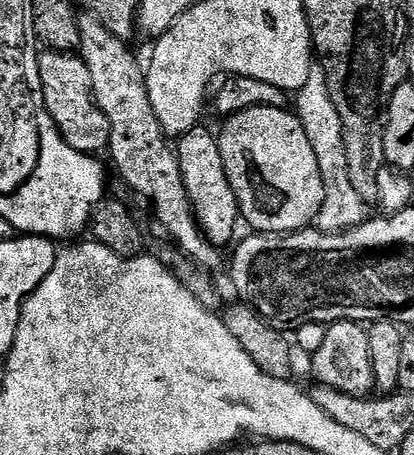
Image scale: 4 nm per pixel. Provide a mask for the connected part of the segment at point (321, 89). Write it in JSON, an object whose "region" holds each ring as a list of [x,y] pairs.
{"region":[[[313,68],[306,84],[295,98],[294,113],[300,119],[302,128],[306,128],[306,137],[314,148],[314,156],[318,156],[318,168],[322,172],[324,185],[324,199],[314,223],[315,229],[339,232],[361,226],[366,220],[366,213],[364,214],[366,203],[362,200],[362,196],[358,196],[358,191],[354,189],[354,183],[350,180],[348,146],[344,143],[344,121],[338,116],[338,108],[330,96],[328,78],[323,69]]]}

